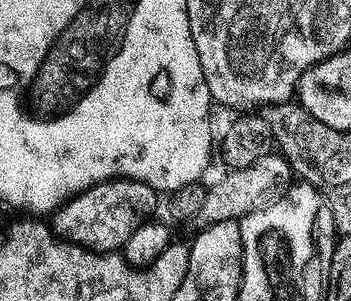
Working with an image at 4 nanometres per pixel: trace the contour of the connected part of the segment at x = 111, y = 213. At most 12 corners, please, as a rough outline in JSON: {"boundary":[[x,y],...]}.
{"boundary":[[109,179],[65,200],[51,225],[93,251],[120,252],[158,192]]}

